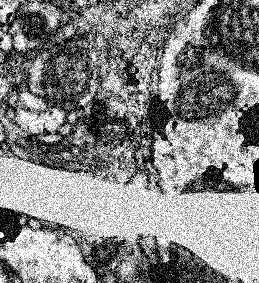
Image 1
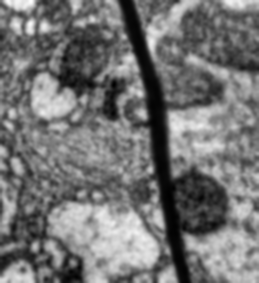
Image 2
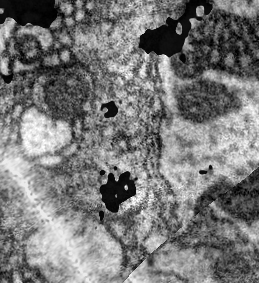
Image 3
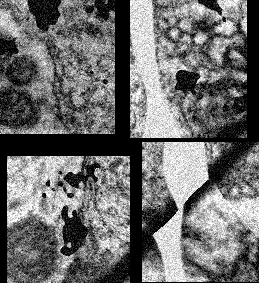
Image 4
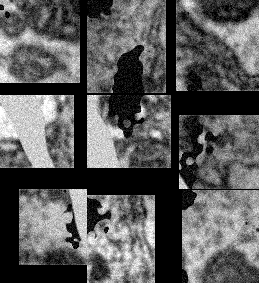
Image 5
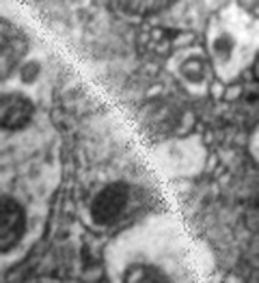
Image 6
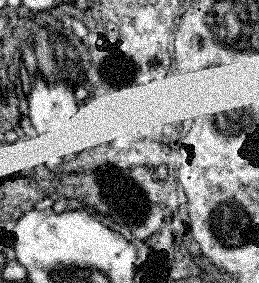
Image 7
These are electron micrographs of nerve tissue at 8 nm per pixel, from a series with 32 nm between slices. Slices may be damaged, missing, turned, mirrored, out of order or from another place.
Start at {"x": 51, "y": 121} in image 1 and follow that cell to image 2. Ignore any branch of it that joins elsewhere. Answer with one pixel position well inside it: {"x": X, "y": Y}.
{"x": 48, "y": 100}

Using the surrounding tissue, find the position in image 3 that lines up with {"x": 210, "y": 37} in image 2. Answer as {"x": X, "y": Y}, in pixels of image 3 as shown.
{"x": 224, "y": 48}

